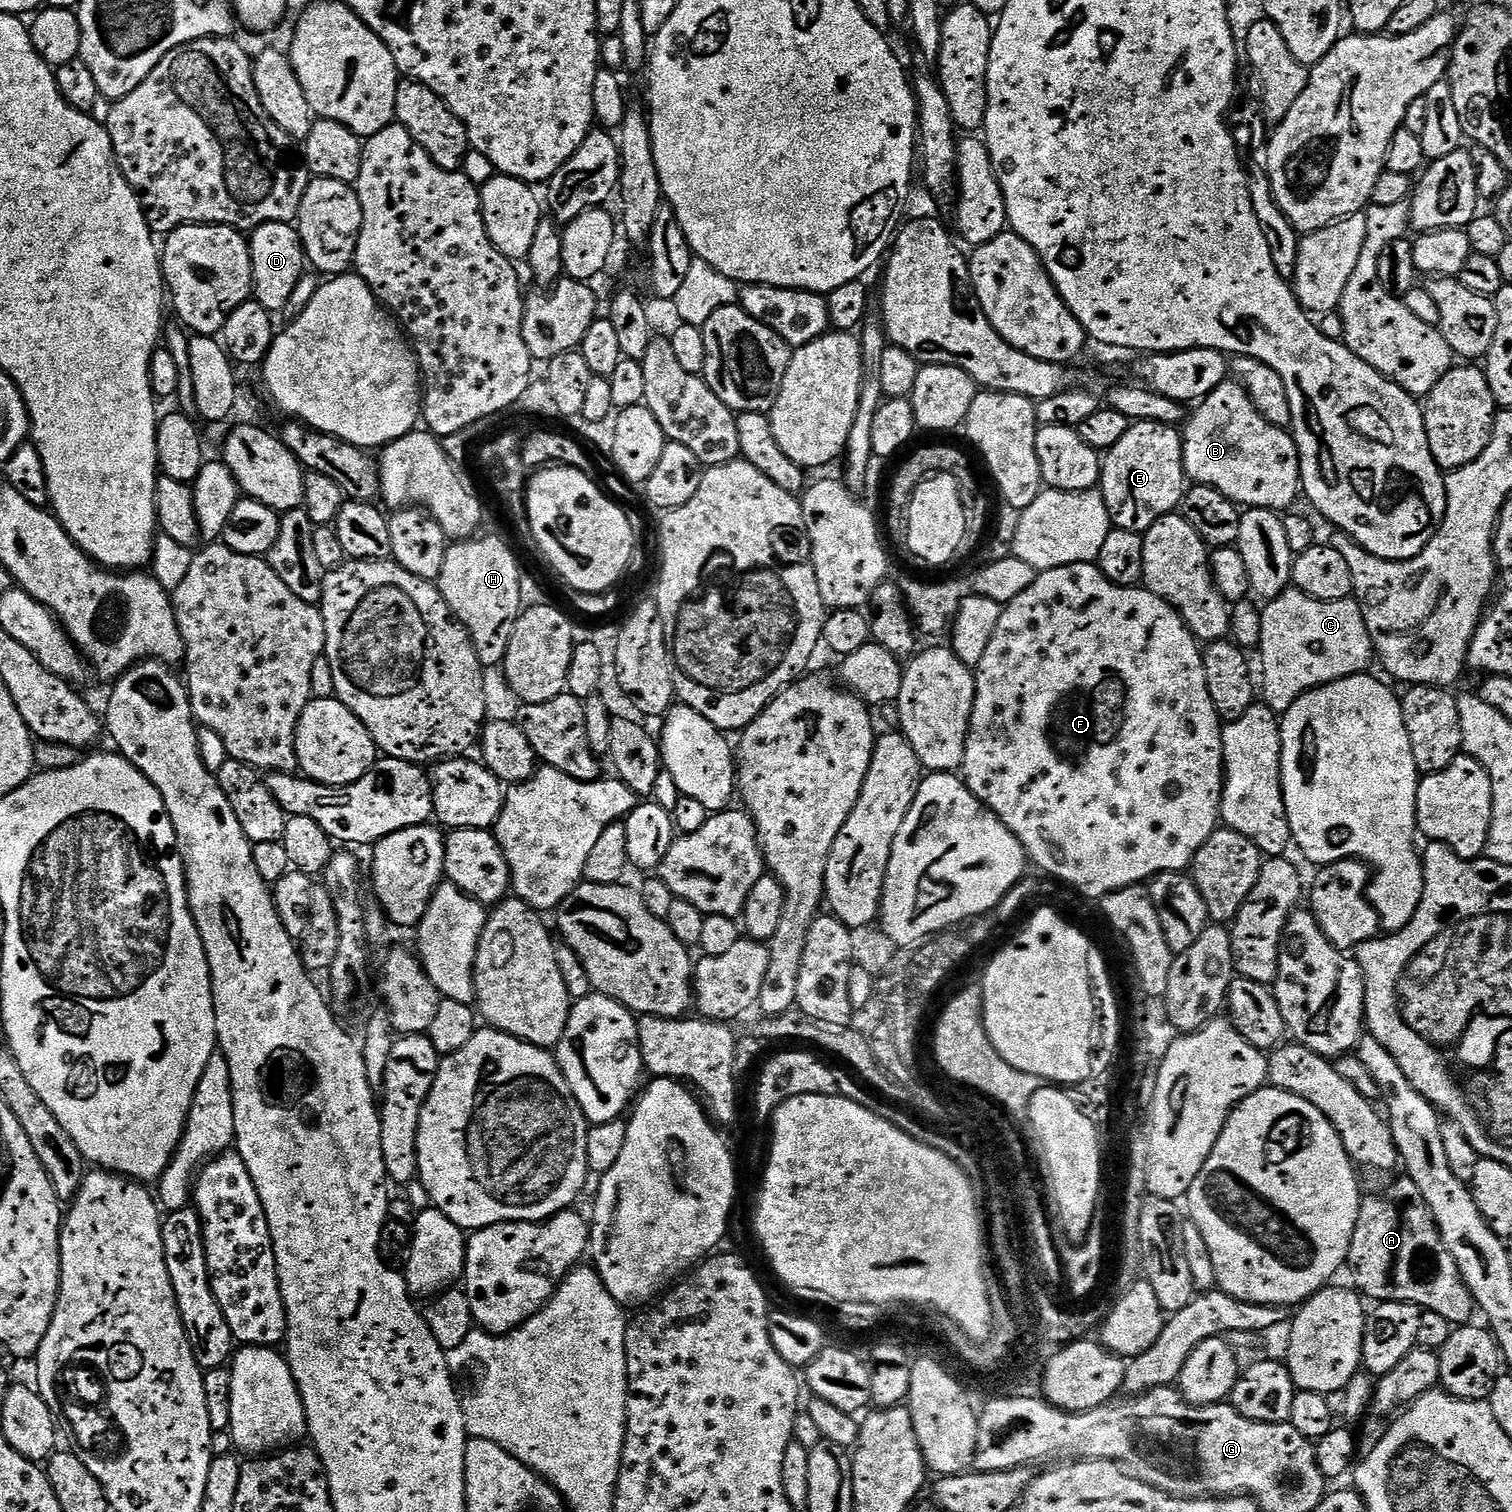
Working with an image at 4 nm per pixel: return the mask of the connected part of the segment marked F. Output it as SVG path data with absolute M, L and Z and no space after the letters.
M1095 563L1091 564L1071 564L1070 566L1058 566L1051 568L1037 575L1035 582L1026 586L1018 598L1014 598L1010 603L1003 605L1000 621L996 627L994 638L990 646L986 646L986 658L982 658L980 667L975 673L976 677L976 701L972 703L972 719L968 725L968 738L964 742L964 763L962 765L962 779L968 785L968 789L990 809L994 815L1002 815L1008 824L1012 824L1016 832L1020 833L1021 840L1031 848L1032 855L1043 864L1045 868L1051 868L1054 873L1058 872L1062 876L1069 878L1069 885L1081 892L1084 896L1095 896L1101 898L1108 896L1120 889L1131 888L1139 885L1142 881L1151 881L1152 877L1159 876L1162 872L1179 872L1187 869L1191 865L1192 859L1196 856L1196 851L1204 845L1213 832L1217 831L1221 823L1220 818L1220 795L1224 789L1224 743L1220 737L1222 731L1222 716L1214 705L1214 698L1208 693L1206 686L1206 674L1204 673L1204 658L1198 641L1188 630L1183 618L1176 613L1162 598L1155 596L1143 586L1135 588L1123 588L1117 584L1112 584L1100 573L1099 567Z

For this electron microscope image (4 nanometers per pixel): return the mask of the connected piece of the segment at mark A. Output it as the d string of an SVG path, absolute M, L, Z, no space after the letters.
M1406 1174L1401 1175L1401 1180L1386 1185L1381 1192L1376 1192L1373 1196L1365 1195L1360 1201L1360 1213L1350 1242L1347 1271L1352 1271L1352 1280L1357 1284L1355 1287L1365 1297L1368 1295L1372 1302L1396 1301L1412 1304L1421 1310L1440 1314L1451 1326L1467 1325L1471 1321L1468 1319L1472 1316L1472 1308L1474 1312L1472 1292L1464 1285L1454 1258L1451 1256L1449 1260L1440 1260L1438 1246L1430 1246L1420 1238L1420 1207L1423 1204L1424 1199L1418 1186Z

